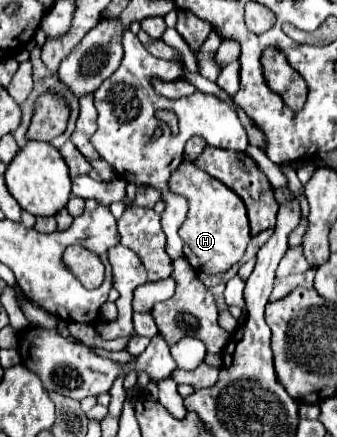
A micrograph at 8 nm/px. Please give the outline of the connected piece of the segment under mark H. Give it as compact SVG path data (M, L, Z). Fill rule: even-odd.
M183 160L169 179L172 194L180 194L188 200L188 216L180 226L180 236L184 240L184 256L190 266L198 272L220 274L230 266L238 264L250 242L250 228L246 218L246 206L240 198L222 186L216 178L198 170L191 161Z

